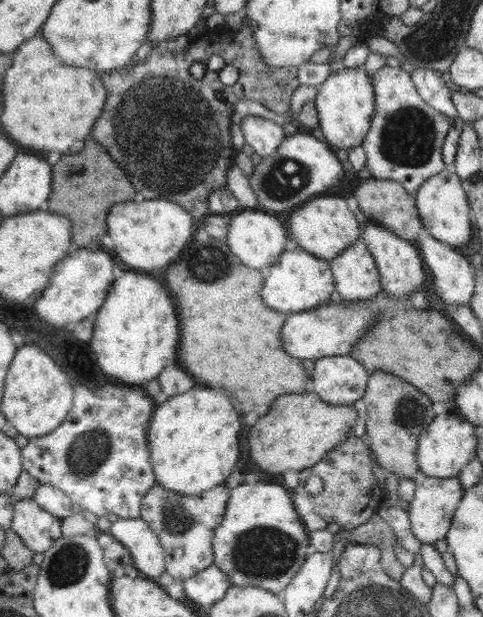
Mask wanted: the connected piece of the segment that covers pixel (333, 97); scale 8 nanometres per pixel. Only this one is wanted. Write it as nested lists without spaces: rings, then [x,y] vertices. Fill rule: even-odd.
[[[345,67],[332,72],[317,88],[315,99],[317,116],[324,139],[336,149],[348,149],[361,145],[370,131],[374,115],[374,90],[369,73],[360,67]]]

